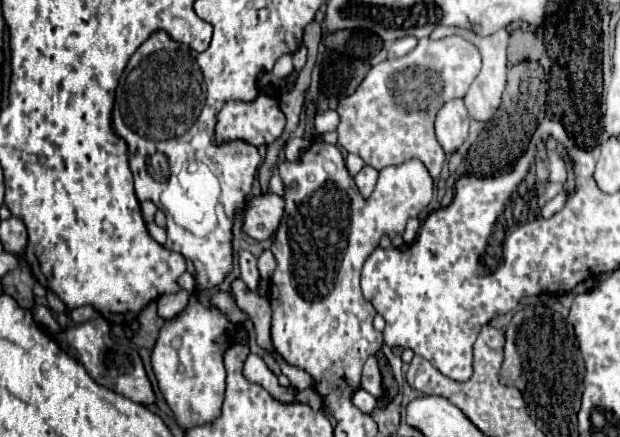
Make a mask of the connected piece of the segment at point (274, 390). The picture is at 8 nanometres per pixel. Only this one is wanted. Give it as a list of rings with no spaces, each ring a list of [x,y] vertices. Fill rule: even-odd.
[[[249,354],[249,358],[245,360],[243,366],[243,376],[249,382],[255,382],[259,386],[263,386],[273,398],[281,400],[281,402],[293,402],[295,394],[291,392],[291,388],[283,388],[277,382],[277,376],[265,366],[265,362],[257,356],[257,354]]]

